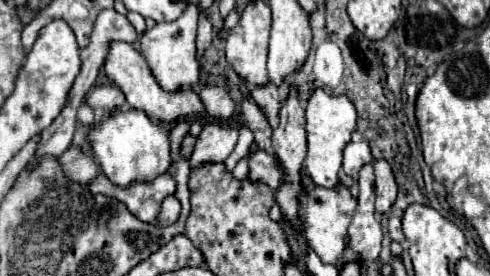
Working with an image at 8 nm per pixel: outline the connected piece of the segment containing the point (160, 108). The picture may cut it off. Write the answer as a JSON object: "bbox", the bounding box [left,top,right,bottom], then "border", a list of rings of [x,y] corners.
{"bbox":[104,43,206,123],"border":[[[112,43],[110,45],[108,57],[104,61],[104,69],[106,69],[108,79],[116,87],[120,87],[124,91],[130,107],[144,111],[152,121],[174,123],[174,121],[180,121],[184,117],[192,117],[192,119],[200,119],[200,121],[206,119],[206,107],[204,107],[202,99],[192,89],[180,89],[180,93],[168,93],[168,91],[164,91],[158,85],[156,77],[152,75],[152,71],[150,71],[146,59],[142,57],[142,53],[136,51],[128,43]]]}

